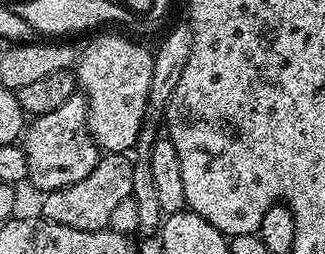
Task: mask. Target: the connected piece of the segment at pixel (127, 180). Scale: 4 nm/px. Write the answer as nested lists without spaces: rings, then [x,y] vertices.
[[[107,153],[100,156],[97,167],[85,175],[85,179],[77,179],[69,187],[50,190],[43,201],[42,216],[46,220],[73,227],[77,231],[97,231],[109,226],[109,218],[113,210],[133,191],[133,161],[126,153]]]

